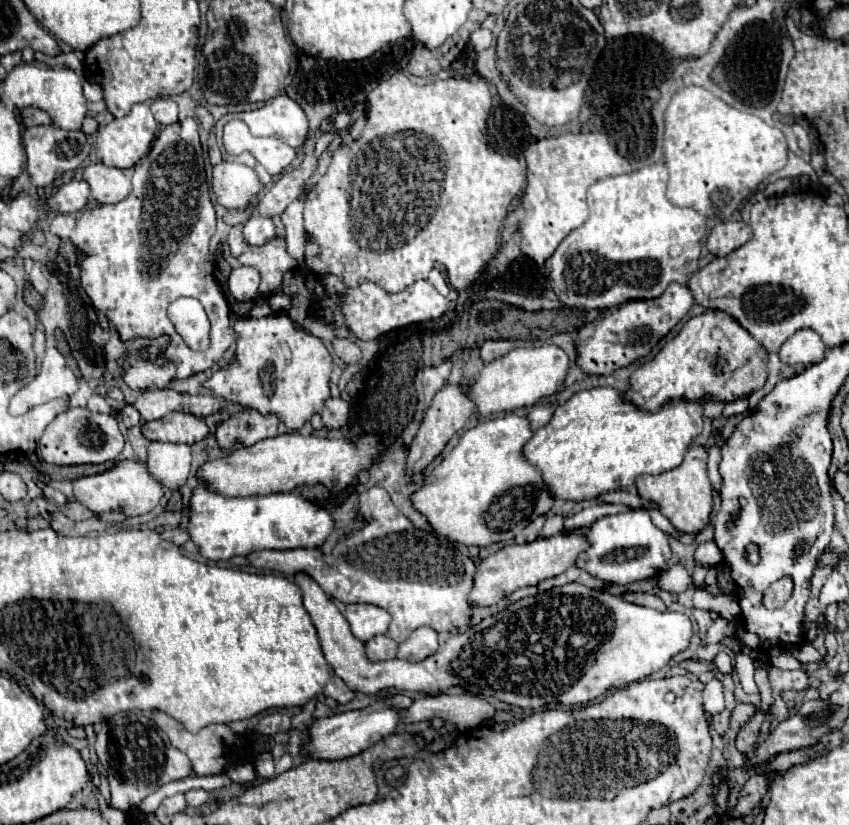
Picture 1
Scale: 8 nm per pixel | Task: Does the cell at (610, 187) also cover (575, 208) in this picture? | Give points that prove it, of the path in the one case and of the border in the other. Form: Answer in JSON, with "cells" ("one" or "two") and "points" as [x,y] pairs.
{"cells":"two","points":[[550,257],[555,253],[559,244],[573,230],[580,228],[588,220],[587,188],[595,184],[595,182],[599,182],[599,180],[631,172]]}

